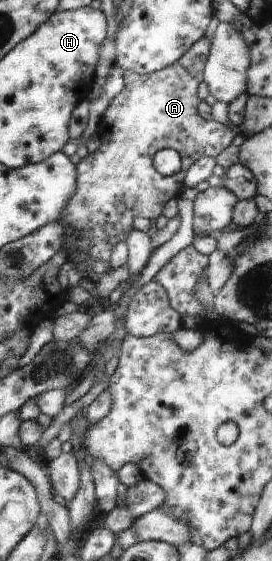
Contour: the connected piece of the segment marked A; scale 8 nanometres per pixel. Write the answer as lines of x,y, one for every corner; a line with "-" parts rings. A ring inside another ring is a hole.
201,37
179,61
155,73
140,75
122,71
124,88
109,101
97,130
101,144
76,164
77,190
63,216
56,220
64,230
67,260
74,262
87,278
96,280
110,272
112,248
125,241
134,229
132,206
151,208
145,214
149,218
153,212
159,216
167,202
179,196
187,168
201,156
215,158
231,144
235,136
231,128
225,134
223,124
207,122
197,114
197,86
210,52
210,40
-
163,148
177,150
181,158
181,169
170,176
161,175
153,166
154,154
-
115,198
122,202
125,212
115,210

